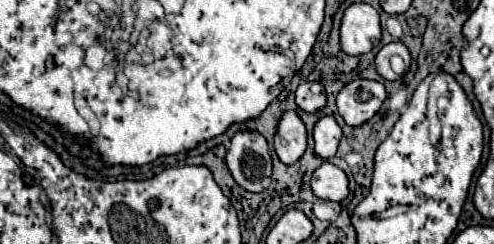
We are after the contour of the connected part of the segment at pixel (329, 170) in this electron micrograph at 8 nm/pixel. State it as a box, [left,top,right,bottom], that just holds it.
[311,162,349,202]

